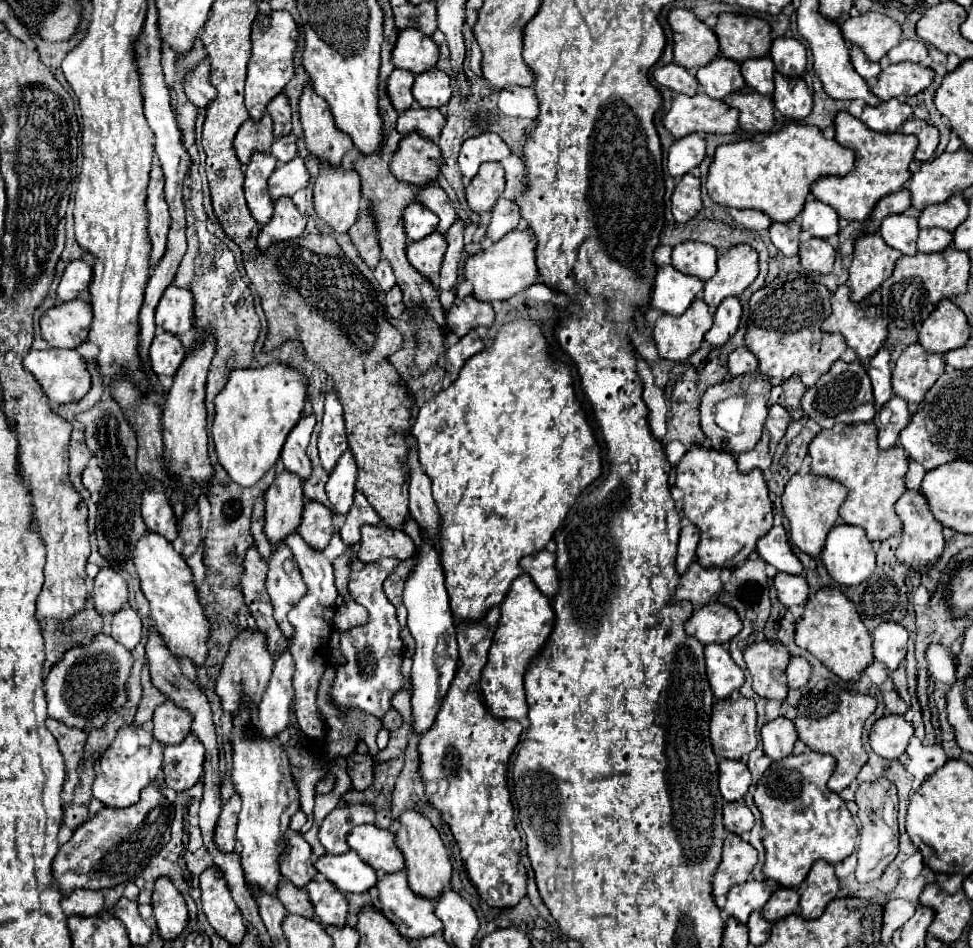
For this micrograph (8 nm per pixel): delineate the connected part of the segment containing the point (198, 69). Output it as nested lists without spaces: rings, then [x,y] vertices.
[[[203,60],[193,70],[187,72],[185,94],[199,108],[205,108],[215,98],[215,88],[209,82],[209,62],[207,60]]]

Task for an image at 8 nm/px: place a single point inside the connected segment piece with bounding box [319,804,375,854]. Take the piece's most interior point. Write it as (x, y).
(332, 833)

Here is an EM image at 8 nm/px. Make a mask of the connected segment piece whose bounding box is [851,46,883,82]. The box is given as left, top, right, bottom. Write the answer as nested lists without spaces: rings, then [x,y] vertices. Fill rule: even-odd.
[[[851,48],[851,62],[853,62],[853,68],[857,70],[859,76],[863,76],[867,82],[873,82],[879,72],[883,70],[879,62],[871,62],[867,56],[863,56],[863,52],[859,48]]]

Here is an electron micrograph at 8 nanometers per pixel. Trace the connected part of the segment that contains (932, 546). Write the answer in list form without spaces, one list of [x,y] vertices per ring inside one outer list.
[[[905,490],[903,496],[897,500],[895,510],[899,514],[899,518],[903,520],[903,536],[901,536],[901,544],[897,548],[897,556],[901,556],[901,560],[915,570],[925,570],[929,564],[933,564],[941,552],[943,552],[943,524],[939,524],[939,520],[935,520],[935,516],[929,510],[929,504],[925,500],[925,496],[919,490]]]

